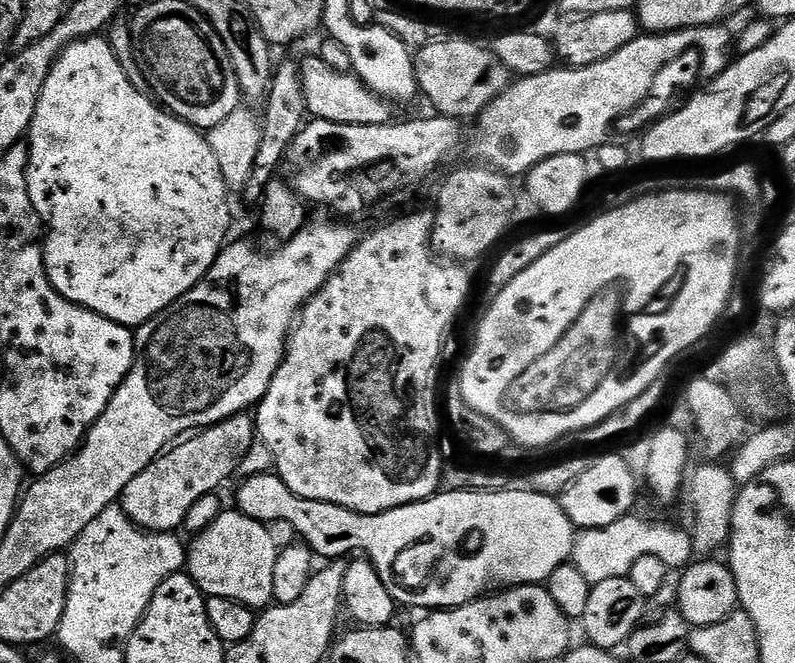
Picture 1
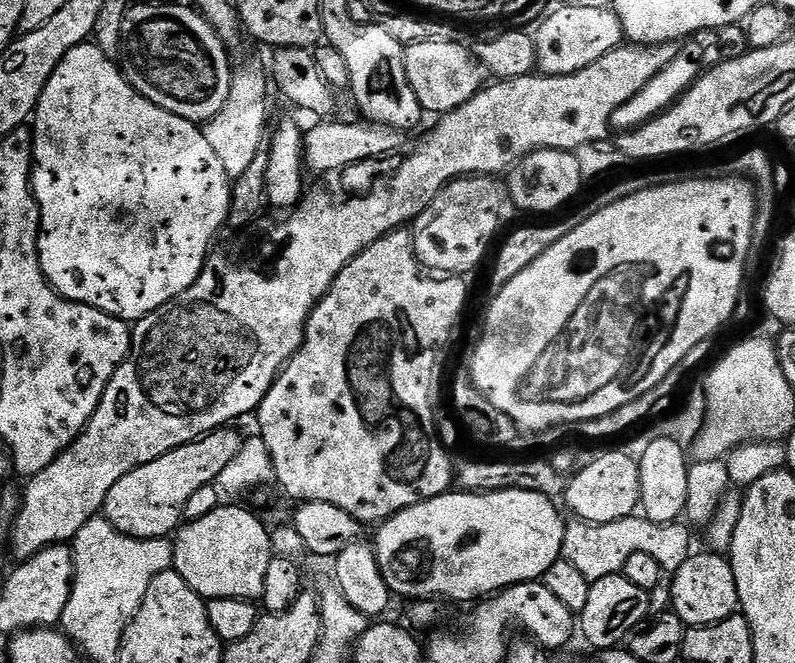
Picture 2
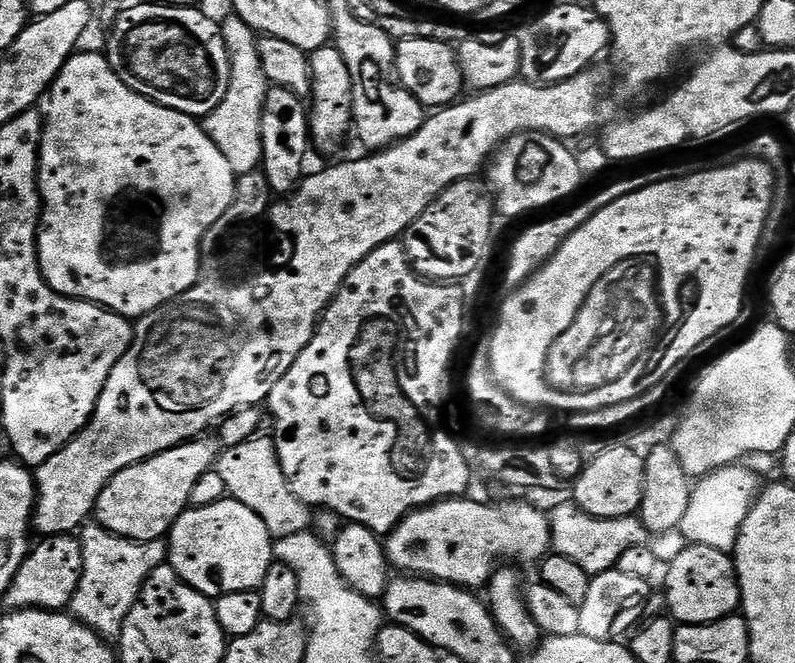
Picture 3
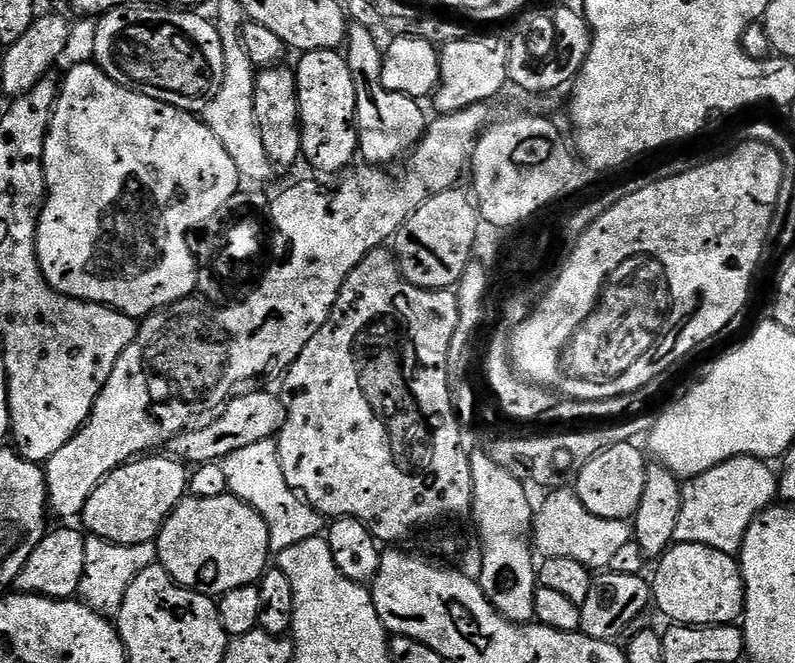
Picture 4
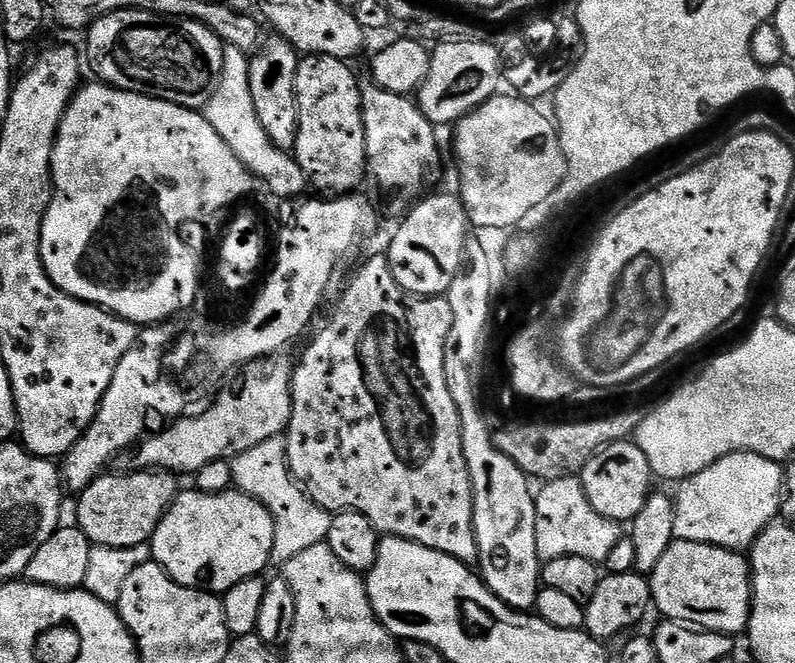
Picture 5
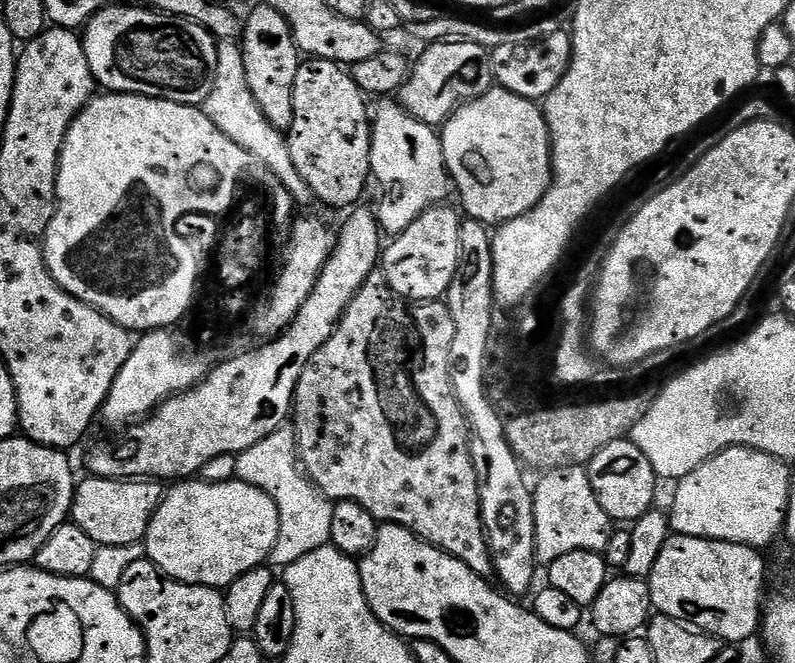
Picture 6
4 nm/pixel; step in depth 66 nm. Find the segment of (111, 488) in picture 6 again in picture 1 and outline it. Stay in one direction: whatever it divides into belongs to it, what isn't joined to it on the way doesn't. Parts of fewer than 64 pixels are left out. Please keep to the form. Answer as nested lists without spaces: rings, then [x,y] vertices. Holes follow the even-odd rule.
[[[251,415],[231,416],[221,424],[213,424],[161,452],[138,478],[126,485],[118,507],[145,532],[175,533],[183,529],[186,510],[190,510],[198,498],[213,495],[220,490],[216,488],[223,486],[224,480],[237,475],[246,450],[250,450],[256,439],[256,425]]]

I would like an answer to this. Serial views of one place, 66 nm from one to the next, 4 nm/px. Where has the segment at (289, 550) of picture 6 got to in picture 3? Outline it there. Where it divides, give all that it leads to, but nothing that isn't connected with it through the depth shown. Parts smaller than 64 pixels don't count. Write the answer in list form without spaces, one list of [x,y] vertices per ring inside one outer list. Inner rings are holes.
[[[253,438],[246,442],[238,442],[238,446],[224,448],[219,453],[214,471],[226,482],[226,493],[231,499],[242,502],[242,506],[250,506],[262,522],[266,522],[266,530],[276,539],[290,538],[290,534],[302,534],[309,531],[314,524],[314,512],[307,504],[303,504],[290,490],[286,482],[286,474],[282,474],[282,466],[278,462],[276,445],[271,439]]]

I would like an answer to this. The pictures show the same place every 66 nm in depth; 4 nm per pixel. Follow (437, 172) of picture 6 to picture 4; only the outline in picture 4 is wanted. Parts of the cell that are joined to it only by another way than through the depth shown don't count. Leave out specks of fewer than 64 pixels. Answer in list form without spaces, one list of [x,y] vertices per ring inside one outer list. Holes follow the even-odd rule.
[[[359,26],[349,27],[346,37],[346,59],[350,74],[354,78],[356,91],[356,133],[360,135],[358,149],[372,166],[388,166],[411,153],[420,139],[424,137],[426,119],[421,105],[406,94],[394,94],[380,84],[384,53],[381,45],[376,45],[373,29]],[[404,152],[404,153],[403,153]],[[401,155],[401,156],[400,156]],[[400,156],[400,157],[399,157]],[[397,159],[397,160],[396,160]],[[391,160],[396,160],[392,161]]]

